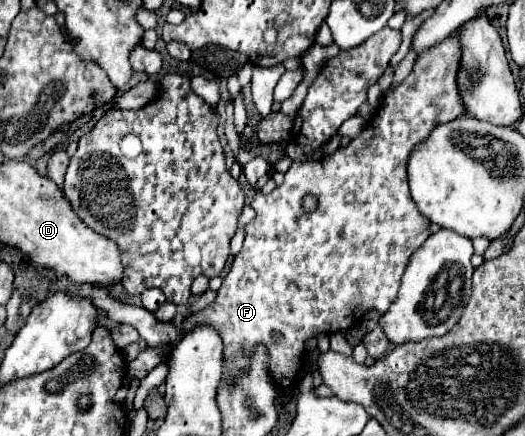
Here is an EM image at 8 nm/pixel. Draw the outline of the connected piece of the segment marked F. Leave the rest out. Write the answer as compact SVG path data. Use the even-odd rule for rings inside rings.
M452 33L442 45L424 51L416 59L412 73L402 85L386 93L382 107L372 117L372 123L366 125L356 139L320 161L294 161L284 175L284 183L278 185L270 195L256 191L250 203L256 211L256 217L246 225L244 247L234 257L232 267L218 289L216 301L188 317L184 323L184 331L192 329L196 323L210 323L216 327L224 341L224 379L228 383L248 367L248 353L252 347L256 343L264 343L270 355L270 373L276 381L278 393L282 393L296 381L306 339L314 337L314 333L346 331L370 309L382 313L388 311L396 299L412 253L430 235L428 219L418 213L410 197L406 161L412 147L426 139L436 125L448 123L464 113L464 105L456 89L458 61L460 41L458 33ZM304 195L314 195L318 199L316 211L304 213ZM272 331L282 335L278 343L272 341Z

